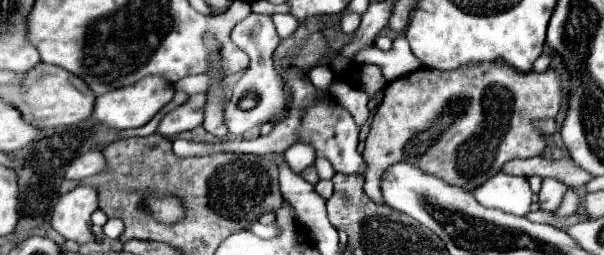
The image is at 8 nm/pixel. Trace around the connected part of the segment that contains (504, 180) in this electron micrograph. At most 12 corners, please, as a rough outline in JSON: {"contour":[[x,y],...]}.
{"contour":[[498,173],[476,187],[486,207],[526,215],[526,177]]}

